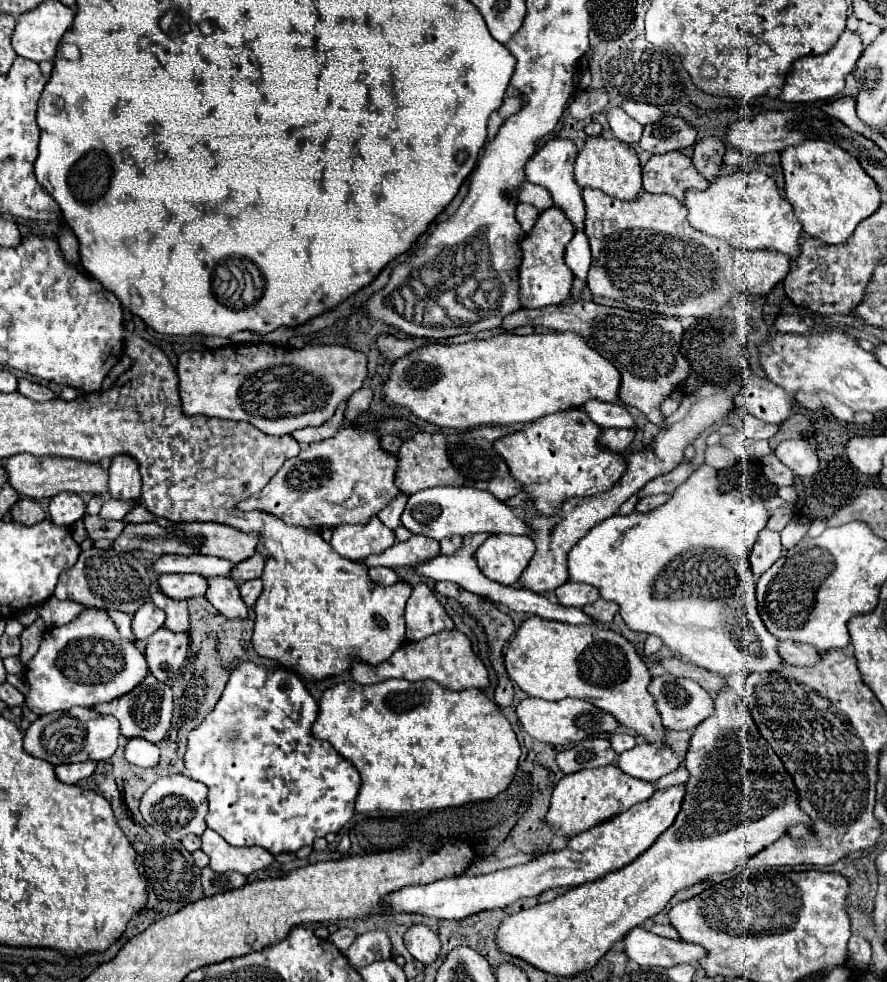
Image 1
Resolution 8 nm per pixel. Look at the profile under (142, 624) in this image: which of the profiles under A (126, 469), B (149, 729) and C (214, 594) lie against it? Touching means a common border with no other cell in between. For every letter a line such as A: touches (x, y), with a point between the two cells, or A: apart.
A: apart
B: apart
C: apart

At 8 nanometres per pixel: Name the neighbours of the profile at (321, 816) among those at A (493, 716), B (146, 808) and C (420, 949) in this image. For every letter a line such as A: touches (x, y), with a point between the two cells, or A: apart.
A: touches (338, 753)
B: touches (206, 794)
C: apart

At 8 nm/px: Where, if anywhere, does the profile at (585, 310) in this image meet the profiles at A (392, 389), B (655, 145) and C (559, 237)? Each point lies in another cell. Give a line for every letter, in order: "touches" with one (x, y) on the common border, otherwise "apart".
A: touches (596, 351)
B: apart
C: touches (542, 307)

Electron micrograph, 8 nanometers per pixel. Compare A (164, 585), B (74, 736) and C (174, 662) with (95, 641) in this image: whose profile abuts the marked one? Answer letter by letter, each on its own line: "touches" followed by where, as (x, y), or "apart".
A: apart
B: touches (66, 709)
C: touches (145, 663)

